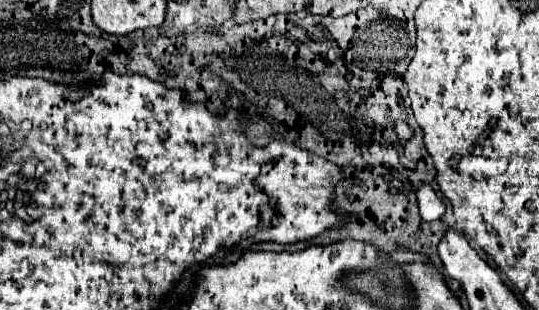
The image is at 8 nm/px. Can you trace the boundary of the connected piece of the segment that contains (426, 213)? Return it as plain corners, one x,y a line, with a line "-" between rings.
423,185
417,189
417,201
419,201
419,211
425,221
439,219
445,213
443,201
435,195
435,191
429,185

